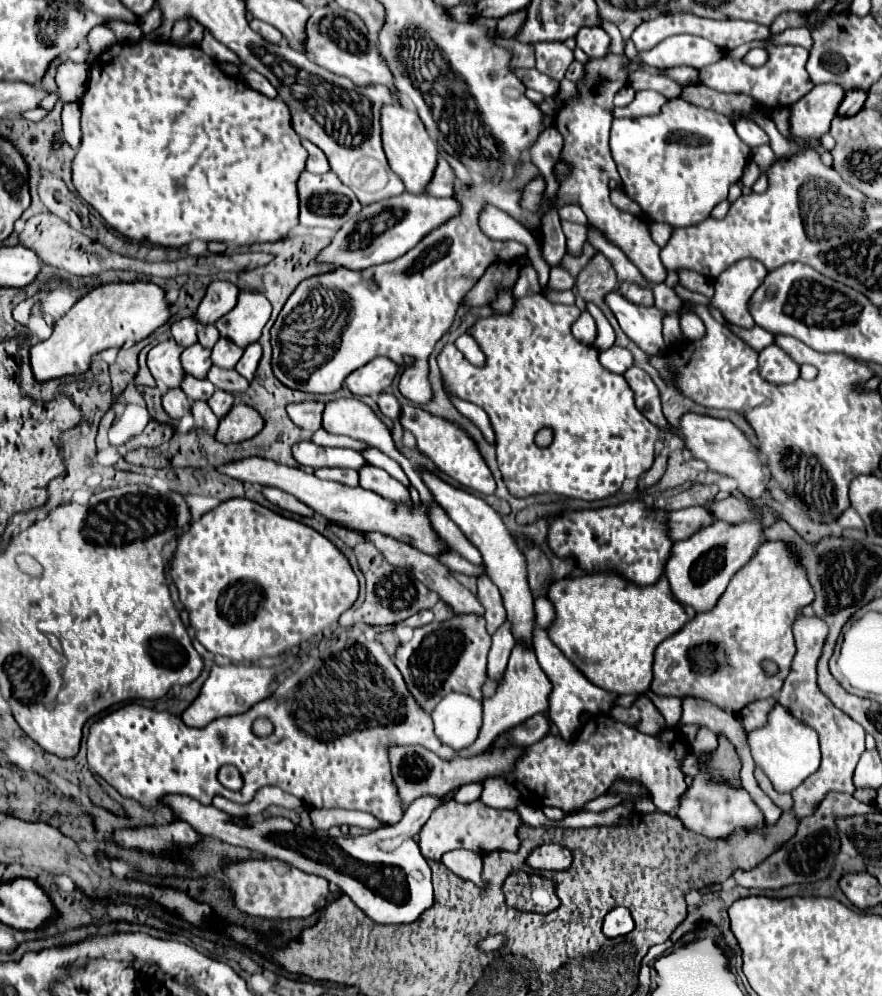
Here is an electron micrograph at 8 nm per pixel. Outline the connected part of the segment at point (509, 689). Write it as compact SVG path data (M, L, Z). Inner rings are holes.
M519 642L511 650L511 658L509 658L509 664L505 668L505 676L501 678L501 684L499 684L497 692L492 697L483 700L483 730L479 732L479 736L481 736L479 746L477 746L477 740L475 740L475 744L471 744L469 748L461 750L459 754L467 756L467 758L477 756L477 752L481 748L481 742L491 744L503 730L509 730L509 728L525 722L533 714L539 714L539 712L547 710L549 692L551 692L551 684L549 684L545 672L541 670L541 666L537 662L533 648L523 644L523 642Z

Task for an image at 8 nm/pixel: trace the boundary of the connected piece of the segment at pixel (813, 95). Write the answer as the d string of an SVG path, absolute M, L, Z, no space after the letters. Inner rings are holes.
M819 84L815 86L807 96L803 96L799 102L791 104L791 116L789 116L789 130L795 138L799 140L817 140L823 134L829 132L831 120L837 116L837 106L841 104L845 96L845 90L839 88L837 84Z

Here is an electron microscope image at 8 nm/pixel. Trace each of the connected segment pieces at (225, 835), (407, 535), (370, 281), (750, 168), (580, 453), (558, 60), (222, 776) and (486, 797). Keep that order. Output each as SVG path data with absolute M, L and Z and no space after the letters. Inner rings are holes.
M167 796L167 800L163 800L179 820L191 824L201 836L249 848L337 884L341 892L345 892L365 916L377 924L409 924L433 906L431 868L413 836L441 802L445 802L445 796L421 796L407 806L405 816L393 826L383 826L365 836L331 838L321 832L307 832L299 824L281 816L263 820L233 818L227 812L217 810L213 804L199 804L189 796Z
M259 456L231 460L227 464L215 466L215 470L229 478L241 480L241 482L279 488L279 490L295 496L297 500L303 500L303 504L311 506L325 520L341 524L341 526L363 530L363 532L383 532L385 536L395 536L395 540L403 540L405 544L411 544L413 548L419 548L421 552L431 554L431 556L437 556L441 550L449 548L447 542L441 540L437 536L437 532L433 530L429 516L427 516L427 508L423 504L421 506L413 504L413 508L409 510L407 506L399 506L391 500L385 500L385 498L377 496L375 492L369 492L363 488L351 488L351 486L339 484L339 482L319 480L315 474L307 474L301 468L289 468L283 464L275 464L267 458L259 458Z
M525 162L517 168L519 178L511 182L499 182L499 184L473 184L471 188L455 186L455 198L461 202L463 210L461 216L445 222L441 228L429 232L415 248L411 248L407 254L403 254L397 260L391 260L387 264L377 264L365 270L351 270L351 268L335 268L325 274L317 274L309 280L303 280L299 288L289 296L287 304L279 312L273 328L271 328L271 346L273 346L273 372L275 376L289 388L297 388L311 394L331 394L341 388L343 380L375 356L387 356L393 362L401 364L401 358L405 354L415 358L415 364L409 366L399 382L399 390L405 398L411 402L429 402L433 392L431 384L427 380L429 366L427 356L431 354L435 342L449 330L449 326L455 320L457 308L461 298L471 290L471 286L483 276L485 268L491 262L507 262L511 258L517 258L525 254L525 248L519 242L499 242L489 240L477 226L477 212L483 208L483 204L493 204L507 214L511 214L515 220L519 220L523 226L541 226L541 214L545 212L547 204L543 206L545 196L545 178L539 174L539 170ZM521 186L523 186L523 208L519 206L521 198Z
M751 161L747 164L744 170L741 183L744 187L751 188L759 176L760 170L758 166L753 161Z
M531 294L519 298L511 314L489 316L469 328L469 334L487 356L483 368L469 364L453 344L445 344L437 356L445 390L481 406L489 414L497 438L497 462L509 492L515 496L551 490L567 498L599 500L615 494L625 480L637 480L653 464L653 446L661 432L637 410L625 378L603 368L597 360L599 352L571 336L571 324L579 314L577 306L555 304L543 294ZM543 426L553 428L553 442L547 448L539 448L533 442L535 432Z
M539 42L535 44L535 60L537 70L561 82L569 64L575 60L573 50L569 50L563 42Z
M225 765L219 770L219 782L229 790L239 790L243 786L241 774L235 768L231 768L231 765Z
M489 778L483 782L480 800L495 809L515 809L521 803L519 791L502 778Z

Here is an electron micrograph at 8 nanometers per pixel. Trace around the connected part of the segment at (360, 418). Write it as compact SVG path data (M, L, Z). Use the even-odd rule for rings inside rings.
M337 398L337 400L329 400L327 406L325 406L325 412L323 412L323 428L325 428L327 432L331 432L331 434L343 434L343 436L351 436L351 438L363 440L363 442L367 442L369 446L381 450L383 454L387 454L391 460L395 460L395 462L403 468L403 472L405 472L407 478L411 480L411 486L419 492L421 500L431 500L431 498L433 498L431 492L425 488L423 480L419 478L419 472L415 470L415 466L397 450L397 446L395 446L395 442L393 442L393 438L391 438L389 428L377 418L377 414L375 414L365 402L361 402L361 400L357 400L357 398Z

